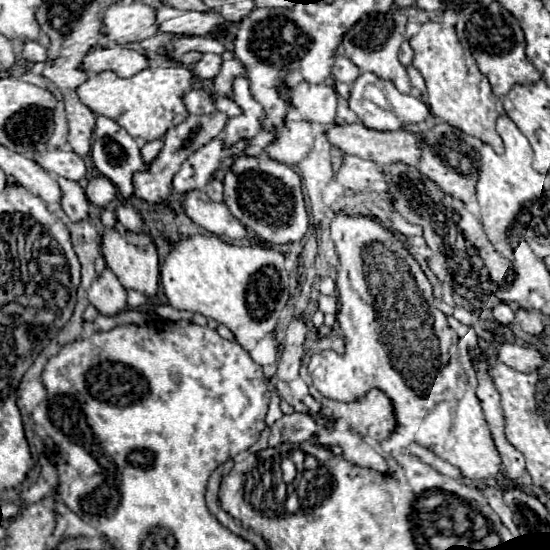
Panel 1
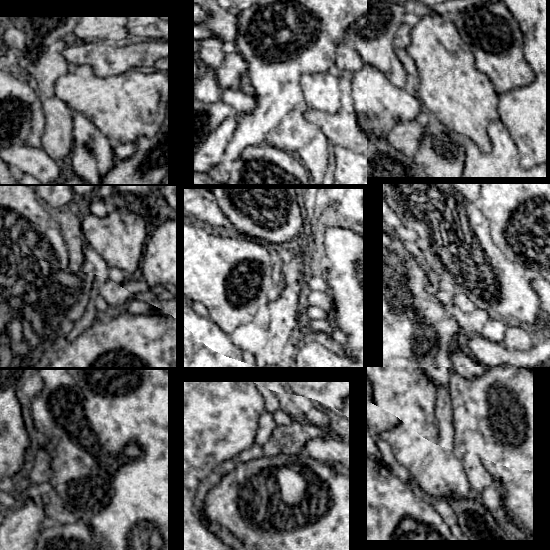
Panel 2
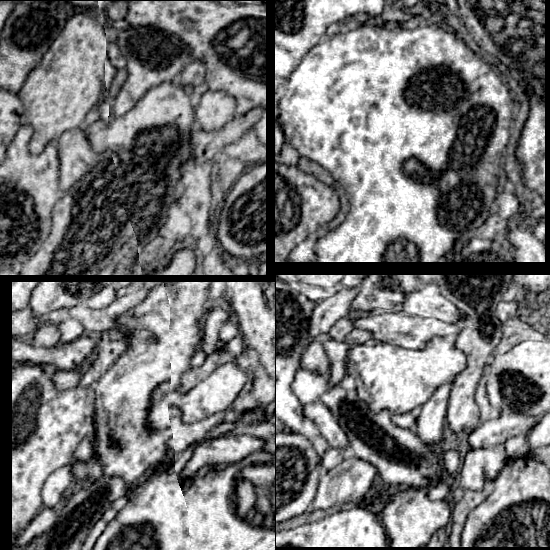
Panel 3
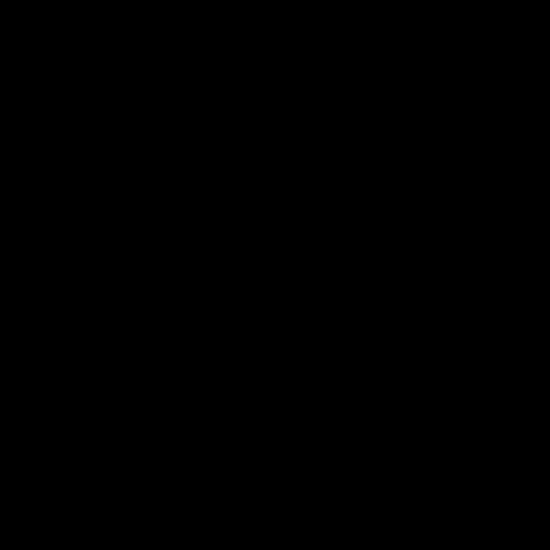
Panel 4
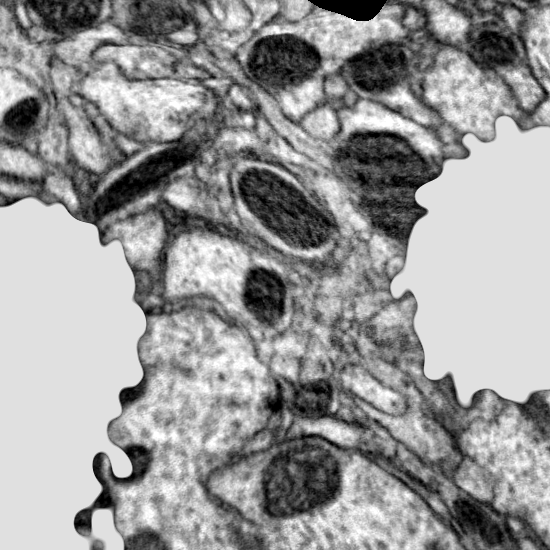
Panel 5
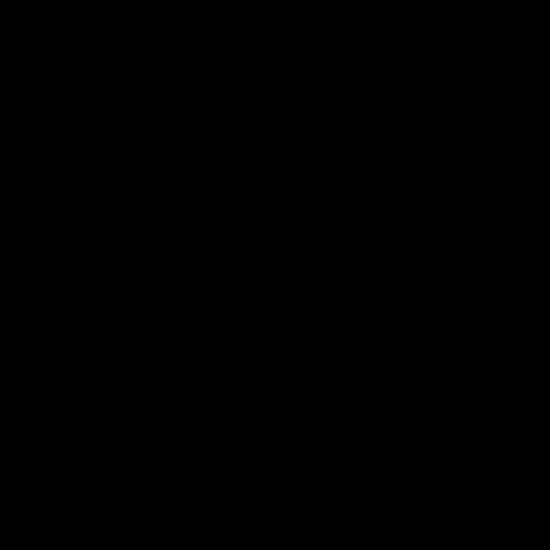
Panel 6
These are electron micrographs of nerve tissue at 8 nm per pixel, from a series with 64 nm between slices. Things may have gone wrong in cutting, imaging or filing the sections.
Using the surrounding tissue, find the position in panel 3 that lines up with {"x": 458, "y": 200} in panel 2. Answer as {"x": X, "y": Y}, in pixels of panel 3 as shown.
{"x": 83, "y": 193}

